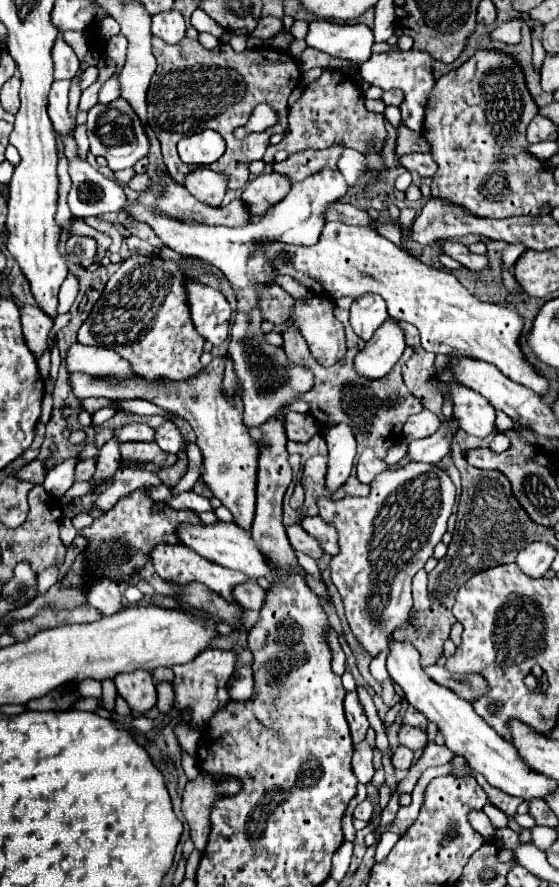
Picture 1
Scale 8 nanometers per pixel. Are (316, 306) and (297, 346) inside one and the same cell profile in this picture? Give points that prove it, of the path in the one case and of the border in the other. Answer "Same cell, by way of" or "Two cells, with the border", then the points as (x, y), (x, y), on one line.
Two cells, with the border (290, 326), (295, 326), (300, 330), (301, 335), (310, 347), (312, 358), (319, 365), (325, 367), (332, 366)

